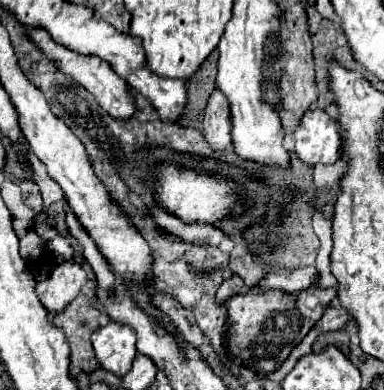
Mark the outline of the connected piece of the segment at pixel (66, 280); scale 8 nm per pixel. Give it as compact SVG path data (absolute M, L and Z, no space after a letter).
M62 260L46 278L36 286L36 294L46 310L62 312L86 284L88 276L78 260Z

